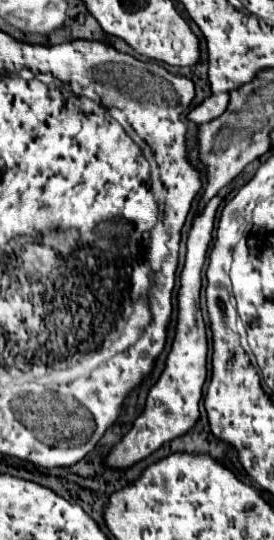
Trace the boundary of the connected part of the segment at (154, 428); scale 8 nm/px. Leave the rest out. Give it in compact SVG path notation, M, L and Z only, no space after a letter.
M215 196L201 216L195 218L193 228L187 238L187 260L185 268L181 272L181 288L177 294L177 326L175 326L175 340L171 346L171 352L167 356L165 370L159 378L159 382L151 388L147 396L145 412L135 420L133 428L117 442L111 452L105 456L105 468L111 470L127 470L139 460L147 458L151 452L155 452L161 444L183 436L199 418L199 400L203 392L203 384L207 378L207 336L205 336L205 324L199 308L199 290L201 290L201 268L205 264L207 248L211 242L211 230L215 220L215 210L219 206L221 198Z

